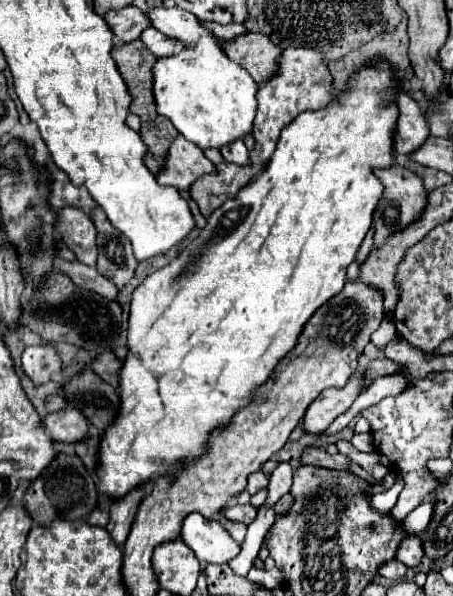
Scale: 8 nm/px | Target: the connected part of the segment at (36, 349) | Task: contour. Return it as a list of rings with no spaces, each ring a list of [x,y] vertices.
[[[40,344],[40,346],[32,346],[24,350],[22,368],[36,384],[44,384],[50,380],[52,374],[62,370],[62,358],[56,346]]]

